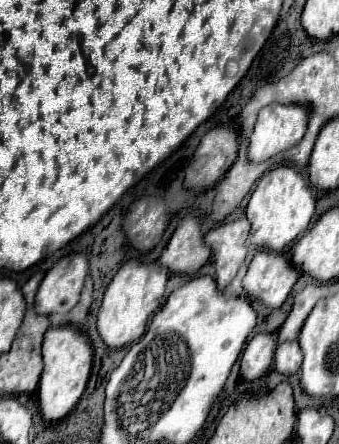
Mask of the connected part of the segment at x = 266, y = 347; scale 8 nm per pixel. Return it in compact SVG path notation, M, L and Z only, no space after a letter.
M258 333L254 339L246 345L242 353L240 371L244 379L258 379L264 375L270 365L276 351L276 335L274 333Z

